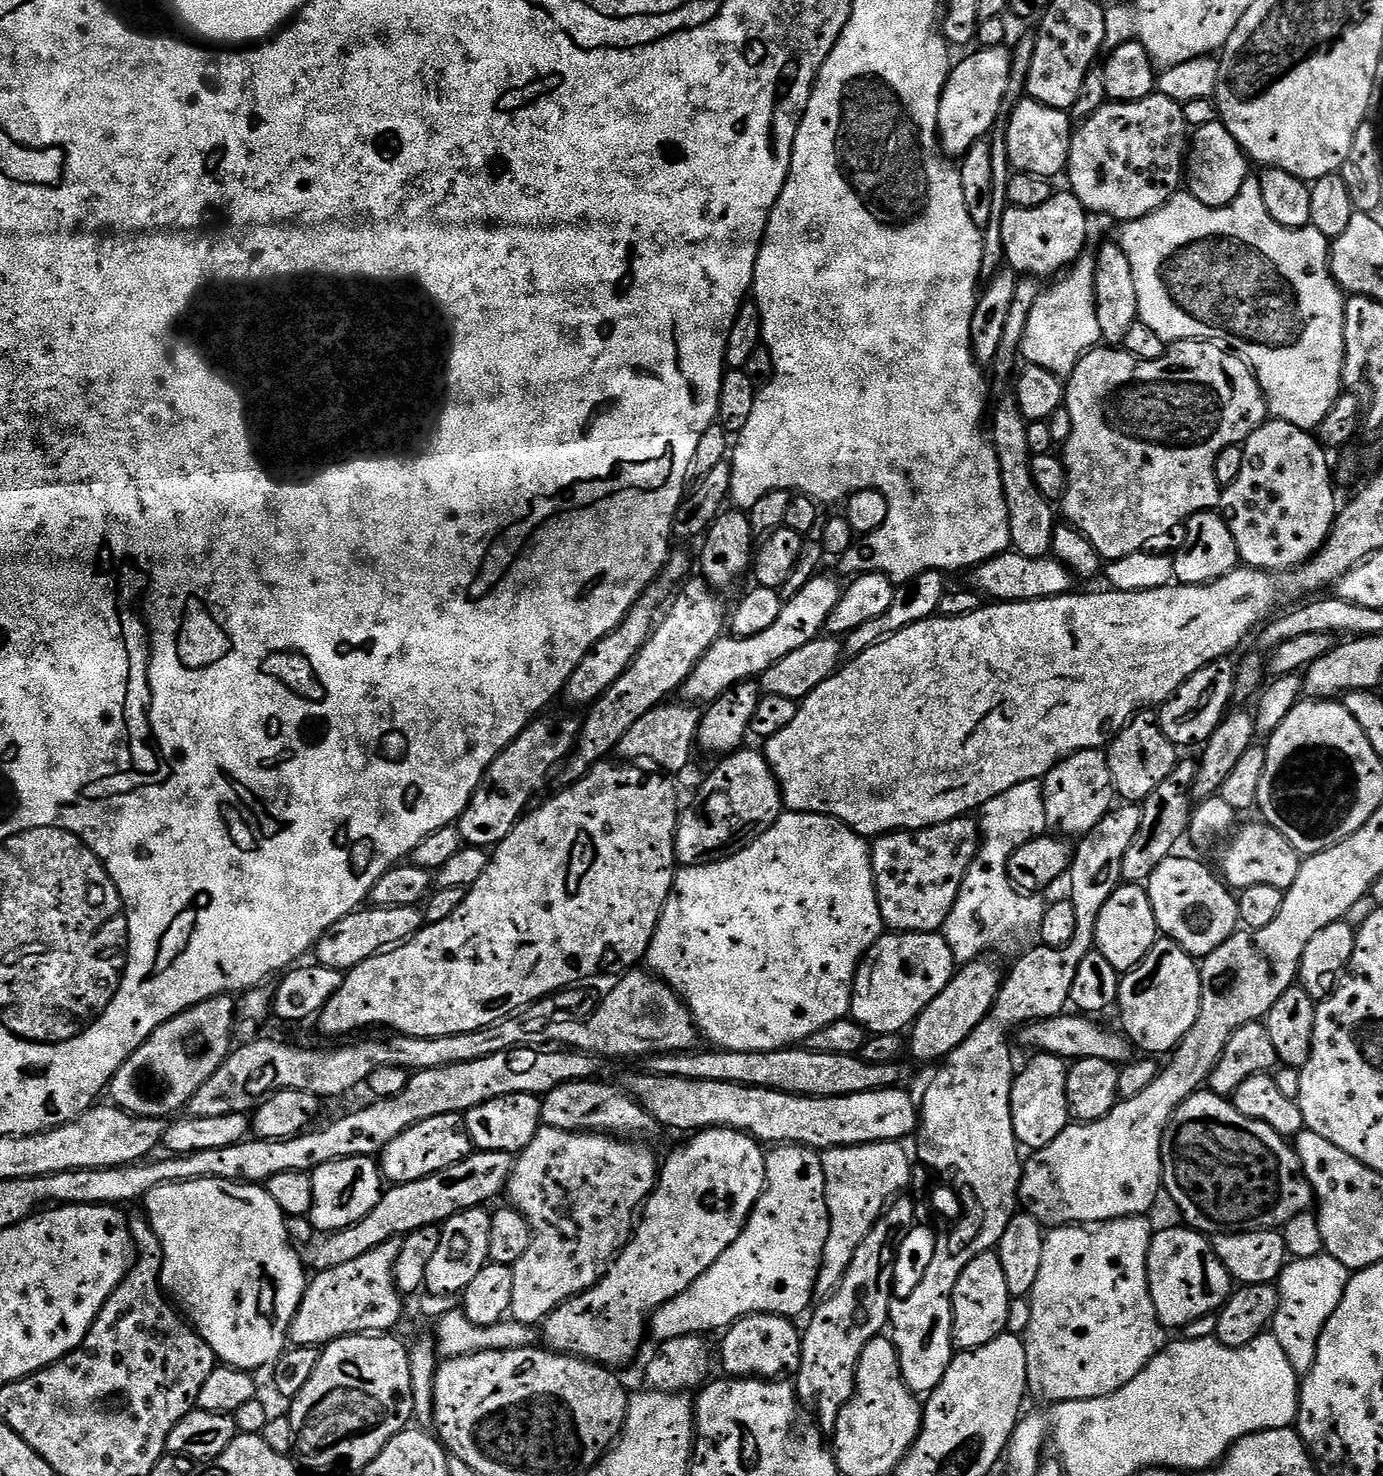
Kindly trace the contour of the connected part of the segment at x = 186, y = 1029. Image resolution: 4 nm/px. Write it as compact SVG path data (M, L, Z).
M231 995L215 996L170 1018L166 1023L159 1024L154 1030L154 1034L150 1034L148 1041L112 1077L111 1103L134 1116L168 1118L171 1117L171 1112L176 1112L179 1108L187 1109L202 1084L212 1077L214 1070L218 1070L218 1066L222 1066L222 1062L234 1047L232 1028L234 1032L237 1027L236 1005L237 1001Z

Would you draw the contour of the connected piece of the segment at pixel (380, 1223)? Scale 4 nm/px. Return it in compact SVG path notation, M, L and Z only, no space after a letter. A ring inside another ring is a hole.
M476 1150L462 1162L446 1166L446 1170L438 1170L438 1174L430 1174L425 1180L391 1185L366 1218L349 1228L321 1235L308 1256L306 1252L307 1267L313 1273L334 1270L334 1266L343 1266L346 1262L354 1262L354 1258L362 1258L362 1254L374 1250L374 1246L382 1246L382 1242L403 1238L431 1224L443 1225L445 1220L462 1210L487 1205L487 1200L494 1199L499 1192L501 1195L507 1189L513 1163L511 1152Z

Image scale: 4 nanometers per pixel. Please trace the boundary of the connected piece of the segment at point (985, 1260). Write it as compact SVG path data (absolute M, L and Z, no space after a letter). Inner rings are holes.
M995 1251L978 1254L974 1262L962 1270L958 1286L954 1286L952 1295L952 1342L961 1352L970 1352L974 1348L994 1342L994 1338L1005 1335L1008 1326L1008 1311L1013 1296L1006 1286L1005 1271Z

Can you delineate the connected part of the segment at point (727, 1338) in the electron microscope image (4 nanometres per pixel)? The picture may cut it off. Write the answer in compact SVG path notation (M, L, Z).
M751 1312L736 1320L723 1333L720 1360L732 1378L780 1378L795 1373L802 1358L802 1332L787 1316L769 1312Z

